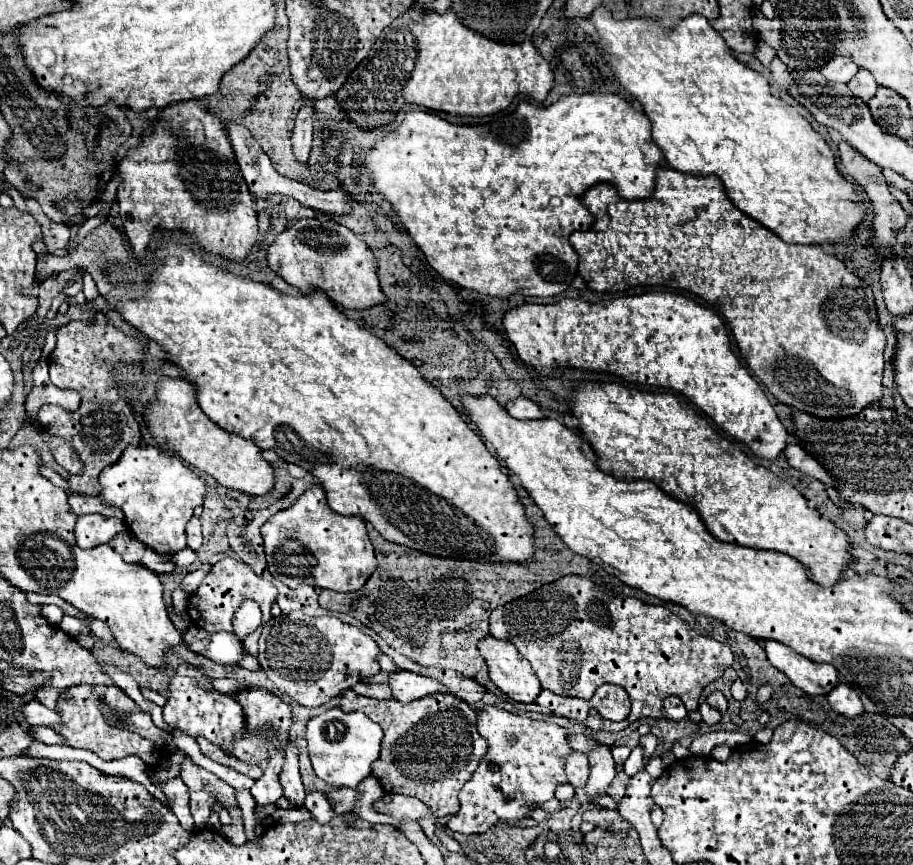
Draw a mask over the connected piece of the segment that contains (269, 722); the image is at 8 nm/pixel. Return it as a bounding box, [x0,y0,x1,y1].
[232,688,294,809]

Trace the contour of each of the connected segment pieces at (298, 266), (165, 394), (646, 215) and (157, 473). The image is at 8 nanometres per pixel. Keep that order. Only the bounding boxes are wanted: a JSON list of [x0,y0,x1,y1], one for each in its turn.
[[266,220,386,308],[144,378,274,496],[570,168,884,416],[98,446,206,556]]

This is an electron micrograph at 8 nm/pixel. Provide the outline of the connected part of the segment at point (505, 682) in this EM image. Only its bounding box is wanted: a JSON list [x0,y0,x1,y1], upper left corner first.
[478,636,542,702]

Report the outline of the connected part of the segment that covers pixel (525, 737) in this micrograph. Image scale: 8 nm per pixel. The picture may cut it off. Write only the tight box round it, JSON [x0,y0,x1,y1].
[448,706,574,834]

